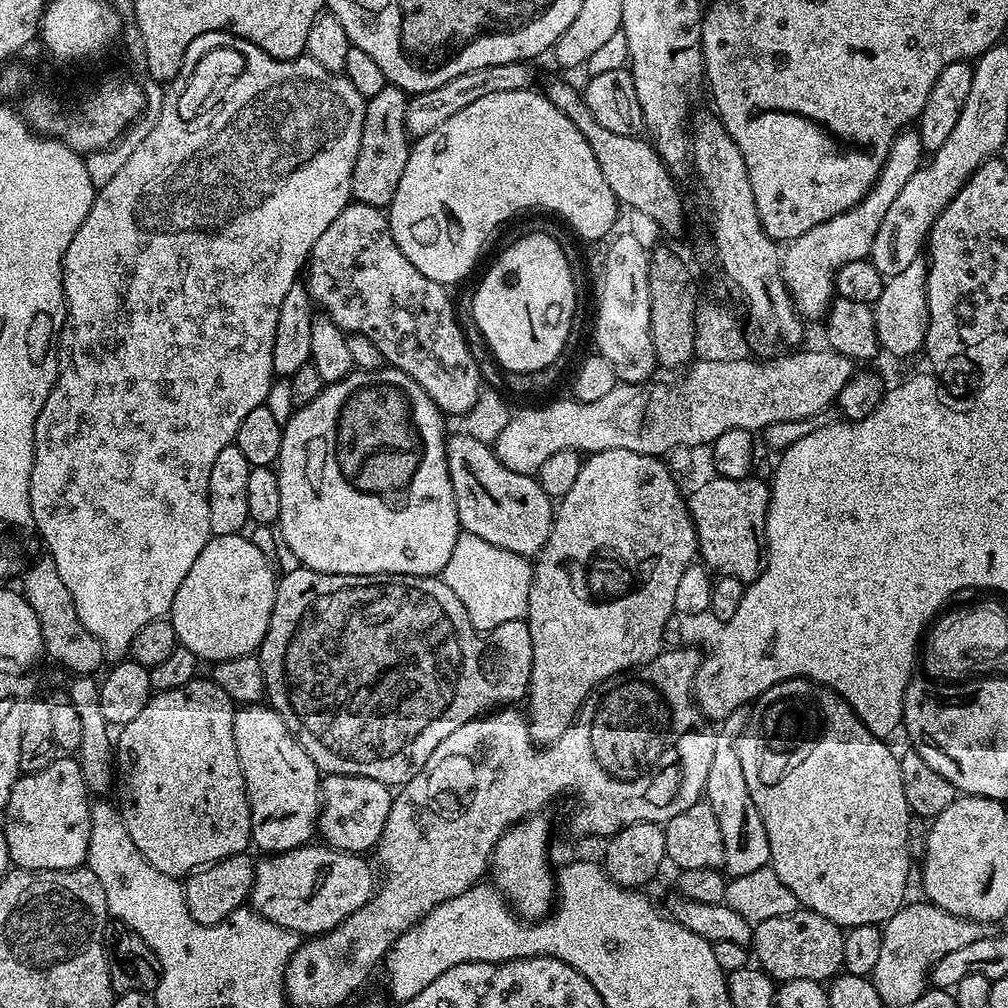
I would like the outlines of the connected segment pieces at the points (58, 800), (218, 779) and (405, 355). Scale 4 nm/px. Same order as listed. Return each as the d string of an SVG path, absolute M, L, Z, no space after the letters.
M71 755L52 760L46 770L23 773L2 810L9 861L17 869L42 872L66 872L81 867L88 858L91 813L85 769L80 769Z
M204 678L204 680L192 680L189 684L180 684L177 688L168 688L165 692L157 691L146 702L146 706L142 706L142 714L138 714L134 722L123 725L119 729L120 737L118 735L115 737L114 800L120 809L120 820L126 826L134 846L138 846L142 858L146 858L146 862L150 862L154 870L162 870L162 874L184 878L198 868L217 864L219 860L245 851L252 844L252 819L248 795L244 789L244 775L238 758L238 750L234 746L235 717L236 708L232 699L226 694L226 690L222 690L211 678Z
M349 202L342 214L330 222L322 238L314 242L312 253L308 255L307 272L308 294L312 297L313 305L318 306L319 311L330 317L345 334L370 338L370 342L378 346L381 357L391 367L410 374L410 378L414 378L414 382L418 382L418 386L430 394L440 411L449 417L460 418L471 410L482 391L480 368L452 313L449 289L423 276L418 266L414 266L414 262L410 262L410 258L398 250L385 209Z

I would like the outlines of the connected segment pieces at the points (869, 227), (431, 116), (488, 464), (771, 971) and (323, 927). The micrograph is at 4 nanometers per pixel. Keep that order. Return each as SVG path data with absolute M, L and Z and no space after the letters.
M919 131L899 132L890 146L884 165L880 168L880 176L872 183L872 189L855 206L806 230L806 234L787 241L782 252L780 273L784 275L784 285L788 287L788 292L792 295L792 301L796 303L796 310L801 317L823 317L831 308L836 296L836 277L840 269L850 262L871 257L874 234L878 234L878 226L882 226L882 218L886 218L890 202L894 202L902 186L910 182L910 174L914 174L922 167L925 156L926 144L921 140Z
M528 62L482 66L478 70L470 70L467 74L458 74L458 78L450 78L450 82L442 82L442 86L434 86L434 90L415 93L406 106L406 130L409 137L419 138L430 134L434 126L442 126L446 118L458 114L458 110L470 106L470 102L478 102L478 98L486 94L531 89L533 87L532 67L533 65Z
M467 434L459 435L449 435L444 449L450 482L454 486L454 502L461 529L482 538L482 542L502 546L502 550L510 550L525 558L535 557L544 547L552 529L553 501L542 490L539 479L535 475L527 476L510 470L496 457L495 451L489 445L478 442L478 438L470 438Z
M797 910L782 914L782 918L766 918L766 922L755 925L752 930L751 951L759 967L773 981L818 980L828 982L843 969L842 946L845 929L822 918L822 914Z
M309 842L294 850L261 855L256 860L250 907L262 918L301 937L319 936L337 928L376 891L377 873L364 859L363 855L340 852L323 842Z

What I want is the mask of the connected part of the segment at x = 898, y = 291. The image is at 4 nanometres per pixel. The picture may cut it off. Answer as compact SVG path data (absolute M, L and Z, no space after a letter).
M923 259L910 262L902 274L887 277L882 294L874 305L874 322L881 349L892 356L912 356L924 347L928 329L928 266Z

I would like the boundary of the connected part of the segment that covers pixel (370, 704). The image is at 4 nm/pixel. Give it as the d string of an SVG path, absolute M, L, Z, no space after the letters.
M296 566L293 572L281 575L276 582L274 608L270 614L270 624L262 638L258 649L262 678L264 679L264 695L267 703L286 722L290 734L310 754L316 767L324 774L346 774L347 776L365 776L389 786L403 786L414 774L418 774L426 766L426 758L438 750L438 742L458 726L475 720L501 706L516 706L527 697L530 682L530 666L532 665L532 643L527 619L514 622L502 622L493 632L483 636L477 632L470 622L462 602L454 598L454 590L446 586L443 579L436 576L407 576L383 572L373 576L347 576L346 574L330 574L315 572L313 568Z

